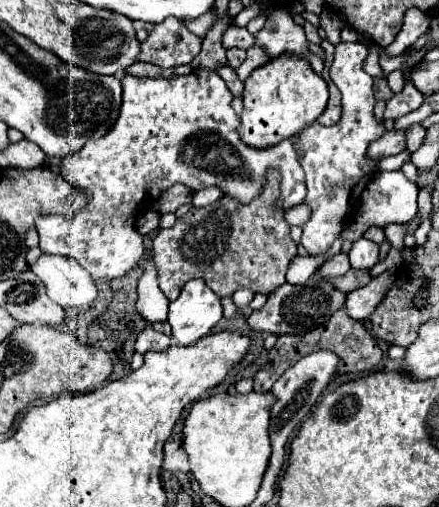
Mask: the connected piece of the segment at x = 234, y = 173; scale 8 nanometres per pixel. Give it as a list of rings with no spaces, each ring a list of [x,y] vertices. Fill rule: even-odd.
[[[195,69],[185,77],[173,79],[149,79],[149,77],[131,77],[125,75],[123,83],[123,103],[117,121],[111,131],[99,139],[89,139],[83,149],[67,155],[61,165],[61,175],[67,183],[79,189],[91,191],[91,201],[85,209],[81,209],[73,221],[65,215],[43,215],[35,221],[35,229],[39,233],[39,249],[51,255],[65,255],[69,259],[79,261],[83,269],[91,273],[93,279],[115,279],[123,277],[141,257],[143,257],[143,235],[135,229],[135,215],[155,203],[159,195],[173,187],[175,183],[183,183],[193,191],[205,187],[221,187],[221,191],[229,197],[235,197],[239,203],[249,203],[263,189],[265,171],[269,167],[279,169],[283,175],[281,195],[277,199],[277,207],[291,209],[303,201],[307,189],[303,187],[303,169],[299,167],[299,159],[295,155],[295,147],[291,141],[277,143],[267,149],[247,147],[239,135],[239,117],[231,107],[231,93],[225,81],[209,69]]]

